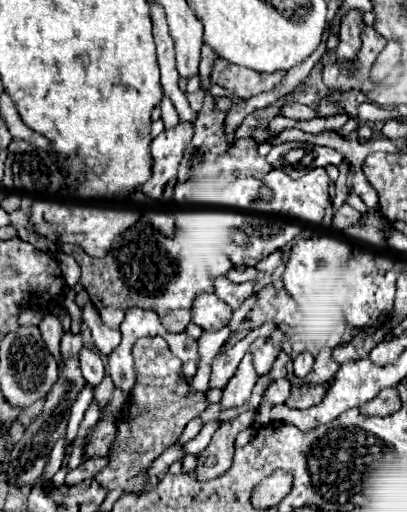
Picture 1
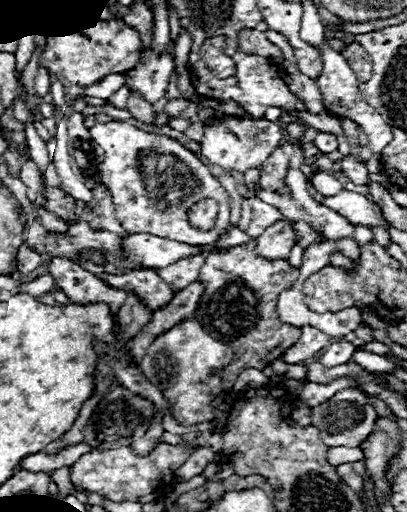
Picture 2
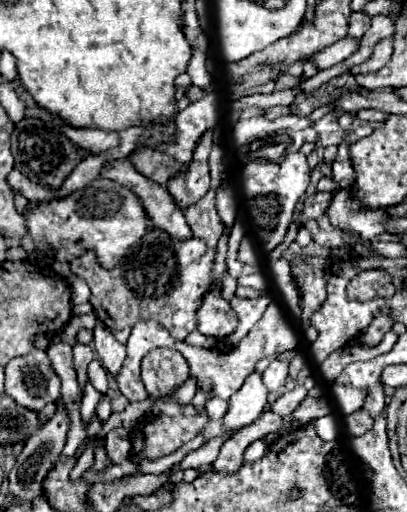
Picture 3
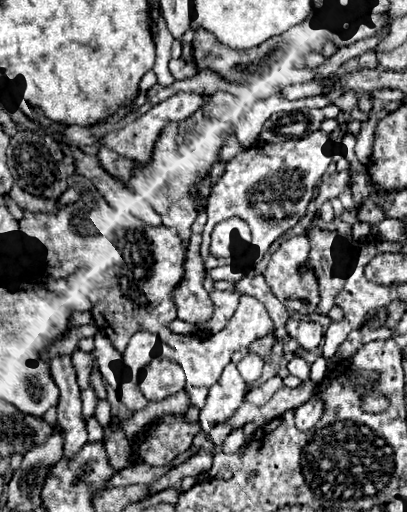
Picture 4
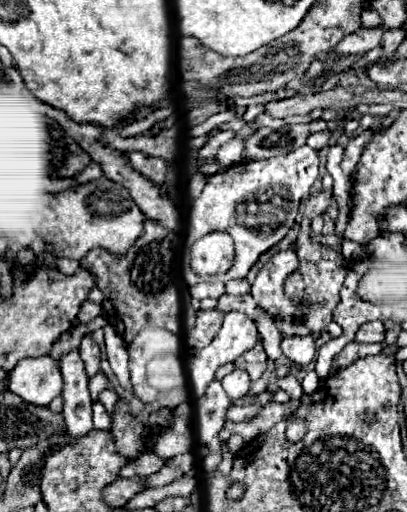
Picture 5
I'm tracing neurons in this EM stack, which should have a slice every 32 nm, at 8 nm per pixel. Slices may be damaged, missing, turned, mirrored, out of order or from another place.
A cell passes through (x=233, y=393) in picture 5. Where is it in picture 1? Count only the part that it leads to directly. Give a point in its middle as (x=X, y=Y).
(x=263, y=359)

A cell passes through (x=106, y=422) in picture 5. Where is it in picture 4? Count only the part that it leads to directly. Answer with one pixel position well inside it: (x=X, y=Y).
(x=95, y=431)

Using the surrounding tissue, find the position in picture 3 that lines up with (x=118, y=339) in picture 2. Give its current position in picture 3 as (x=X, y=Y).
(x=138, y=156)

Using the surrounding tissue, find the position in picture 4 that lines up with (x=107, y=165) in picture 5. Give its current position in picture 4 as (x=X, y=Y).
(x=78, y=161)

